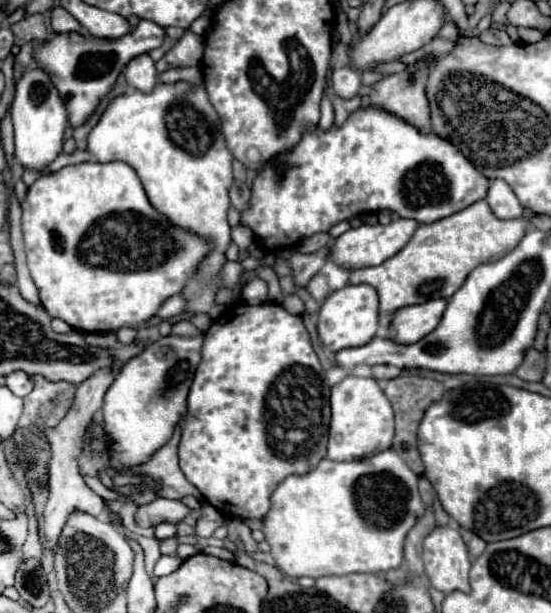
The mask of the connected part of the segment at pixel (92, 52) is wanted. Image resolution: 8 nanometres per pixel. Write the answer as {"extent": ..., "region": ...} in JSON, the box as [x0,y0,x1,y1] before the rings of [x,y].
{"extent":[34,18,166,128],"region":[[[146,18],[138,22],[134,32],[128,32],[126,36],[116,40],[84,36],[84,34],[56,34],[52,40],[46,40],[34,48],[34,62],[42,70],[46,70],[46,74],[50,74],[50,80],[54,82],[68,110],[70,126],[78,128],[92,116],[100,100],[114,88],[124,66],[138,54],[146,54],[158,48],[164,36],[166,36],[164,28]]]}

